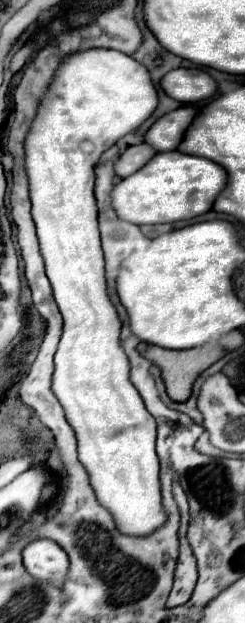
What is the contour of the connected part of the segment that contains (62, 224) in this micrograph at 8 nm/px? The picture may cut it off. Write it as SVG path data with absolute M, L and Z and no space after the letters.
M89 48L73 52L59 62L53 80L41 98L37 116L33 118L25 136L25 172L29 178L33 220L37 226L41 254L45 258L47 278L51 280L55 302L65 322L55 354L53 392L65 410L67 422L77 434L79 462L89 472L97 500L113 514L117 528L129 536L151 534L165 522L159 492L159 458L155 454L157 426L155 418L147 412L137 388L129 380L129 360L119 344L121 322L107 296L93 186L95 164L99 162L99 156L121 136L137 130L155 108L157 90L143 64L117 50Z

